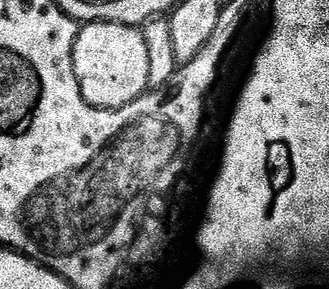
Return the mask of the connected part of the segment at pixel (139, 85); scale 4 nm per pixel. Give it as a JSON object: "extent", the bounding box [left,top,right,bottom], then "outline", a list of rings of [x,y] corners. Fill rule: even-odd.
{"extent":[72,20,150,108],"outline":[[[111,20],[88,22],[79,29],[72,50],[73,70],[85,100],[97,108],[117,108],[134,99],[149,83],[150,58],[139,27]]]}

